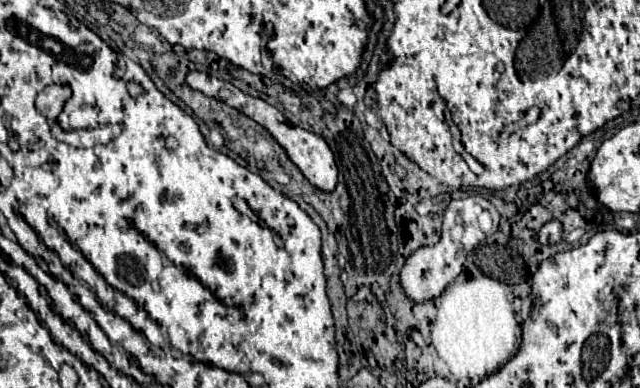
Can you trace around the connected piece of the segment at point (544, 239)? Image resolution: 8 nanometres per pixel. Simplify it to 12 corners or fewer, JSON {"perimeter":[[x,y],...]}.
{"perimeter":[[549,221],[539,231],[541,245],[561,241],[561,223]]}

